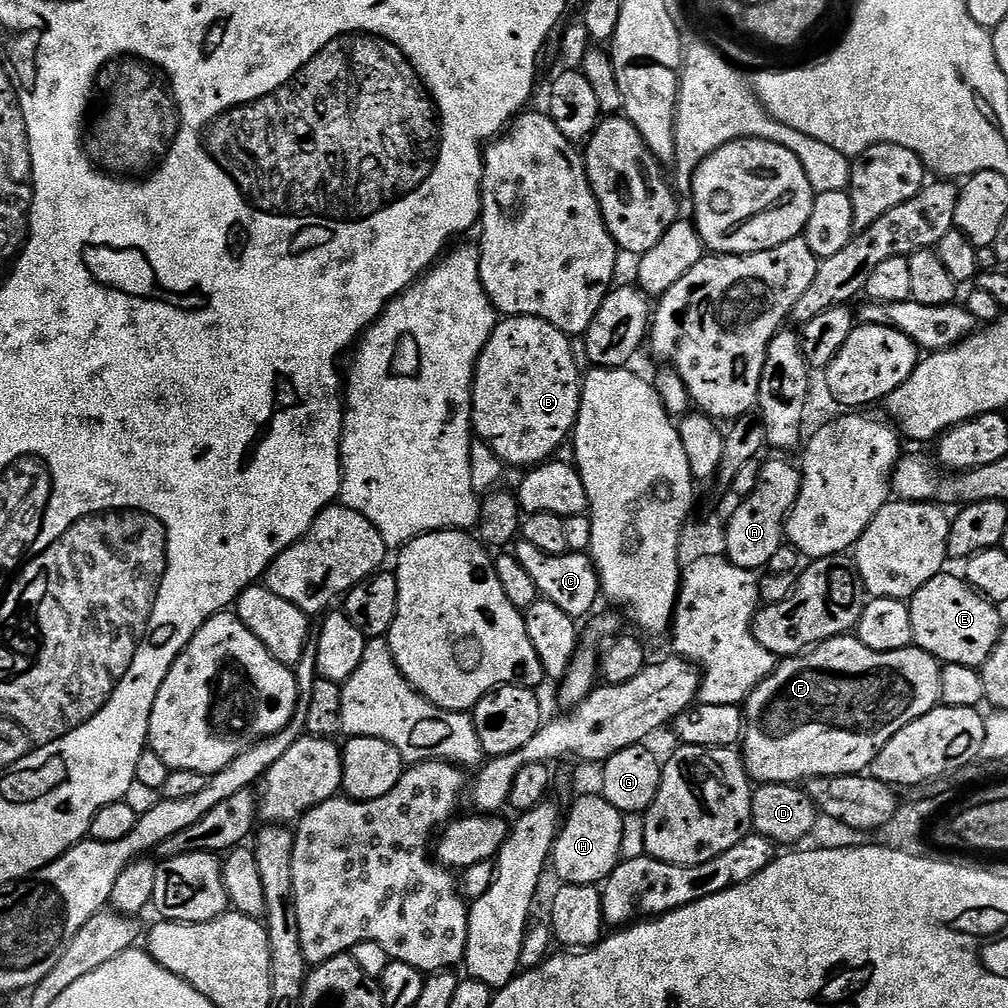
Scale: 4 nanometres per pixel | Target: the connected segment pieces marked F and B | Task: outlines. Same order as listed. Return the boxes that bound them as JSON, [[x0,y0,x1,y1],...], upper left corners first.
[[742,634,942,786],[472,316,582,470]]

